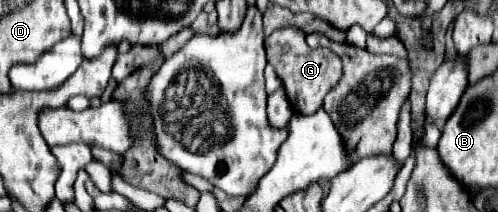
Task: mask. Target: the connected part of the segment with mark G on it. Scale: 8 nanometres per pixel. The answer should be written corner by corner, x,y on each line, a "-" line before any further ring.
295,26
279,28
269,38
265,38
267,48
267,62
275,68
277,76
285,84
287,98
295,112
301,114
313,114
323,106
323,98
329,94
329,90
335,88
335,82
339,82
343,74
343,62
341,58
335,58
328,48
309,48
305,44
305,32

